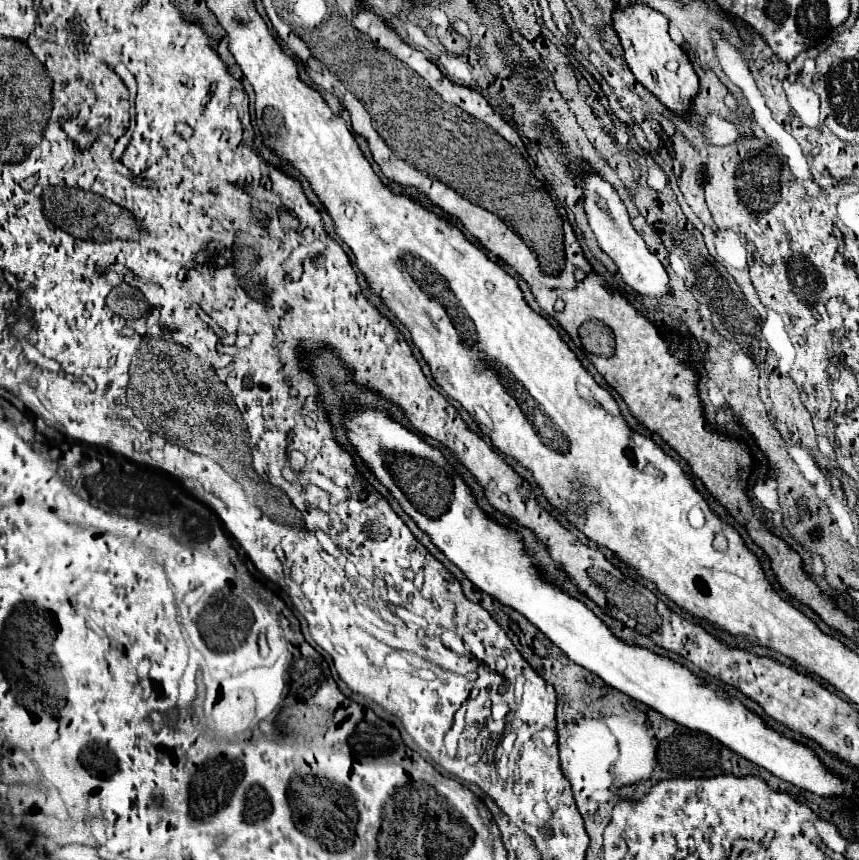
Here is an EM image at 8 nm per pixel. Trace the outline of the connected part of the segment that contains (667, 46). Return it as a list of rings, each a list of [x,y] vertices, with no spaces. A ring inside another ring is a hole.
[[[631,4],[629,8],[615,10],[613,26],[621,38],[625,60],[637,82],[645,90],[649,90],[669,112],[677,116],[687,116],[691,112],[691,102],[699,94],[701,86],[687,54],[669,36],[667,18],[647,6]]]

